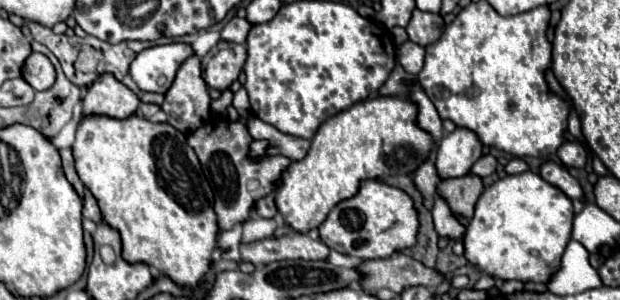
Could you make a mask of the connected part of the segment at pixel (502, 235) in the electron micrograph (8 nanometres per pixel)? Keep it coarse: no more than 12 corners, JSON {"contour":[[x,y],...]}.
{"contour":[[540,175],[486,187],[464,257],[494,279],[548,283],[572,201]]}

